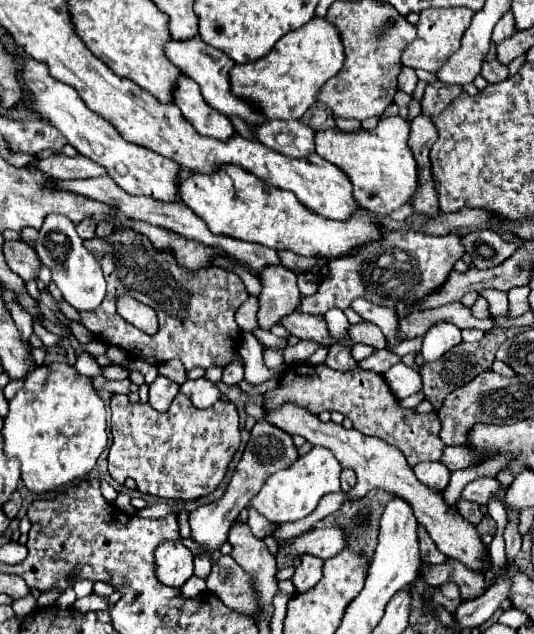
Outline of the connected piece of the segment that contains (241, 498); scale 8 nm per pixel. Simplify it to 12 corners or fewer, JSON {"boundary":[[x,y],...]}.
{"boundary":[[258,420],[226,494],[190,512],[198,554],[216,552],[228,528],[278,470],[298,458],[292,436]]}

